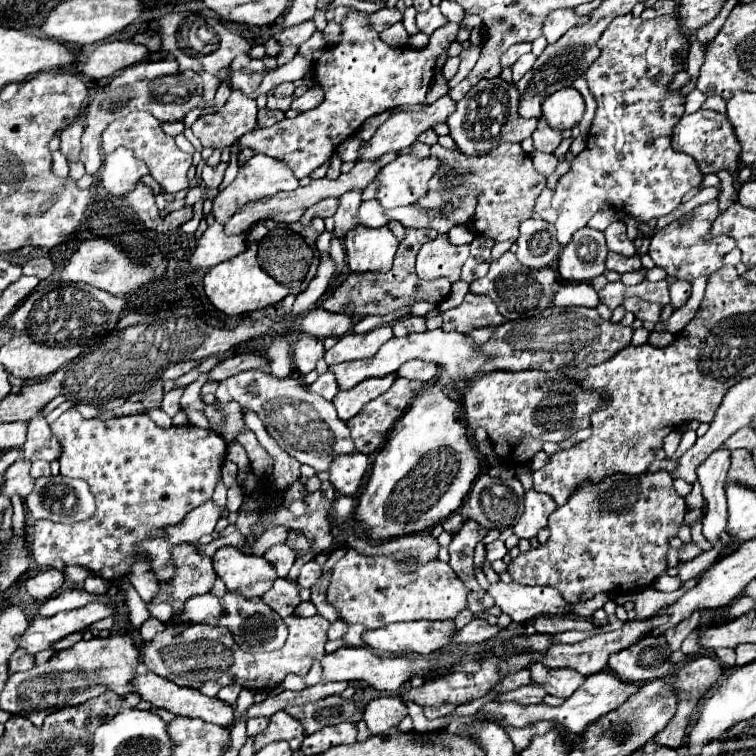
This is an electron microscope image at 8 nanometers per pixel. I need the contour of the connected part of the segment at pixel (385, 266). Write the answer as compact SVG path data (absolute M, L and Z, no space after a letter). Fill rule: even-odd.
M356 226L350 232L346 232L342 242L346 248L346 262L352 272L390 270L398 248L398 238L390 232L388 226Z

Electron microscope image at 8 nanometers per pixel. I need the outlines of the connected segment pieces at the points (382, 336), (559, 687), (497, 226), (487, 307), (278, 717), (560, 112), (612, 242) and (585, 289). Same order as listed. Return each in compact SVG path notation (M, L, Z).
M380 326L366 334L348 332L324 354L324 360L326 364L340 364L348 360L368 360L390 338L392 338L390 326Z
M530 664L530 678L538 684L544 684L548 694L568 698L580 684L586 680L582 674L570 670L570 668L546 668L544 664Z
M504 142L486 156L466 156L458 148L444 148L434 144L430 148L430 156L438 158L440 168L428 182L428 192L424 198L418 198L418 208L446 208L448 204L456 204L468 192L478 192L476 212L468 222L468 228L478 236L486 236L494 242L516 240L520 222L530 218L536 196L546 188L546 178L540 176L530 156L522 150L520 144Z
M472 292L464 296L464 302L460 306L446 310L442 318L444 318L442 330L456 330L462 334L468 334L474 328L482 328L482 326L500 326L504 322L496 304L488 296L480 296Z
M276 712L274 716L270 716L268 728L254 736L254 750L258 752L260 748L264 748L266 744L270 744L274 740L286 740L294 752L300 750L300 744L304 740L300 722L294 720L292 716L288 716L286 712Z
M562 88L542 102L542 116L556 130L574 128L584 114L584 100L576 88Z
M612 222L612 224L604 230L604 236L606 236L608 250L612 250L612 252L616 252L616 254L622 254L622 256L626 256L626 258L636 256L636 248L634 248L634 244L628 240L628 236L626 236L626 224L624 224L624 222Z
M582 282L582 284L562 284L554 296L552 296L554 306L588 306L596 308L598 306L598 294L592 288L592 284Z

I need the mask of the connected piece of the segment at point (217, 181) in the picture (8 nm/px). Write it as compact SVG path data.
M221 162L215 168L206 164L202 170L202 179L205 185L209 188L218 188L223 180L227 166L228 163L225 164L224 162Z

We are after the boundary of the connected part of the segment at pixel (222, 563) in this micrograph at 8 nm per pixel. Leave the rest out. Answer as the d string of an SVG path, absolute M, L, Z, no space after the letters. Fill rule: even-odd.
M222 546L214 556L214 570L224 580L226 588L240 592L246 598L262 596L278 578L274 566L262 556L250 556L236 546Z

